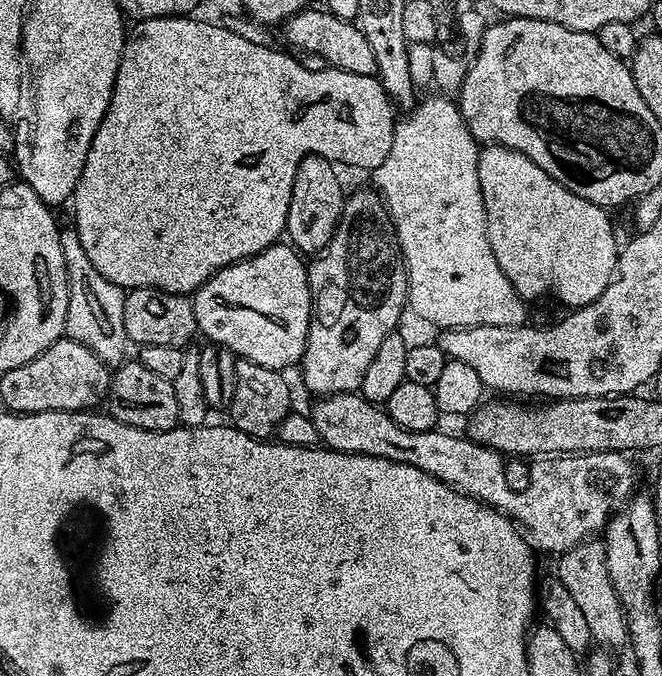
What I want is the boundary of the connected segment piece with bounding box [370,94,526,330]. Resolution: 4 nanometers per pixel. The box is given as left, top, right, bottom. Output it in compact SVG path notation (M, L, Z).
M435 95L429 100L421 99L403 117L405 120L396 120L390 154L386 154L382 166L370 176L375 191L379 192L392 216L392 225L396 227L400 253L408 271L408 308L418 319L433 324L436 330L473 328L479 324L518 326L525 323L526 304L514 290L510 278L502 274L494 250L490 250L482 186L478 186L481 145L470 134L459 107L443 95Z

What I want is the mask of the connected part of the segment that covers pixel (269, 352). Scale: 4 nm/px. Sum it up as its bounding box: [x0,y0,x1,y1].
[191,242,312,370]

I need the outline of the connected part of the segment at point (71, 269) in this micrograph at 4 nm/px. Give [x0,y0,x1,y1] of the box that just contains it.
[64,238,130,366]

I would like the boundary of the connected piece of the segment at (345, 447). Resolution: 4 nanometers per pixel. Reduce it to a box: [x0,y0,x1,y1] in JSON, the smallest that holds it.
[310,392,637,554]

